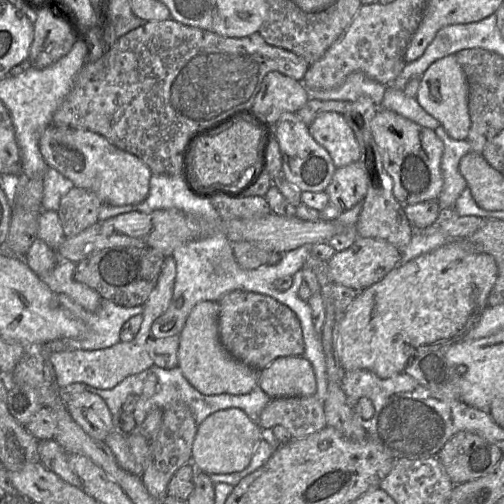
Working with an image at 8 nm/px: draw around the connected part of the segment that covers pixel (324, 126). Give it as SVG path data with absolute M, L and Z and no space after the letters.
M336 112L320 114L308 130L314 140L327 150L336 168L359 161L359 144L343 115Z

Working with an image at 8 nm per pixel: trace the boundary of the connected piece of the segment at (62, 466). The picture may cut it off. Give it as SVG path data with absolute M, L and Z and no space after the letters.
M54 439L39 440L39 461L45 468L57 474L65 482L82 487L80 478L70 468L68 453Z

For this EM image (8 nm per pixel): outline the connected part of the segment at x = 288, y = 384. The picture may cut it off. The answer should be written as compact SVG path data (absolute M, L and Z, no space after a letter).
M303 356L275 359L259 371L258 385L271 399L312 396L317 387L312 364Z

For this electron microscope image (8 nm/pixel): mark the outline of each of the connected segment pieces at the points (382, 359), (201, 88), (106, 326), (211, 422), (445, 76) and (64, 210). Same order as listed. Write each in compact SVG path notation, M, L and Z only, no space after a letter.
M448 240L433 251L397 265L379 282L358 291L344 313L338 335L338 355L342 367L345 371L365 369L380 378L390 378L404 372L417 351L446 348L443 346L460 341L487 306L497 275L497 265L491 255L471 251L461 245L461 241L455 240Z
M172 19L166 21L148 21L119 37L110 45L101 58L88 60L84 63L74 77L74 82L69 93L54 112L52 125L95 132L105 137L117 148L137 156L150 168L152 174L165 176L180 175L182 179L186 165L187 150L195 136L236 114L255 112L252 106L260 90L262 81L269 72L277 71L302 82L309 65L303 57L283 48L269 45L259 33L254 33L243 38L230 38L220 36L211 31L186 26Z
M58 294L57 299L61 307L82 320L87 327L84 337L65 341L70 350L99 350L114 346L120 342L123 324L132 316L143 312L141 306L122 307L104 298L95 312L89 312L66 294Z
M228 408L216 411L198 425L192 444L191 462L207 475L239 472L247 467L262 440L261 429L241 409Z
M448 55L433 62L420 76L415 96L420 106L436 118L446 133L455 140L465 140L470 128L468 112L468 87L465 74L455 55Z
M73 187L60 200L56 211L65 237L72 237L98 221L102 202L91 191Z

